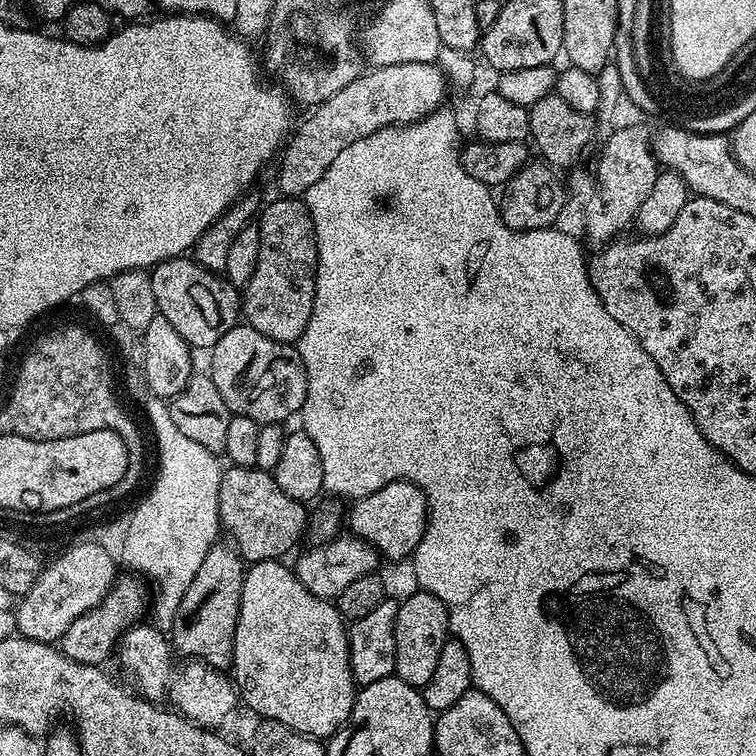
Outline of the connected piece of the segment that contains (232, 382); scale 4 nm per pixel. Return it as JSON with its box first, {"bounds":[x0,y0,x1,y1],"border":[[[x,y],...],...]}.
{"bounds":[210,326,308,425],"border":[[[237,326],[218,338],[210,356],[214,386],[218,386],[222,402],[235,415],[250,418],[259,425],[279,424],[288,422],[303,409],[308,379],[299,347],[266,338],[266,334],[258,334],[253,328]]]}

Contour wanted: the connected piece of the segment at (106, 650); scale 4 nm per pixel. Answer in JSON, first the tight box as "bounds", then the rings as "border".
{"bounds":[60,577,148,667],"border":[[[119,577],[100,605],[92,608],[86,615],[76,618],[70,624],[69,630],[66,630],[66,634],[60,641],[60,649],[64,656],[80,665],[99,667],[106,663],[104,661],[109,658],[111,653],[112,655],[115,653],[123,633],[145,617],[148,610],[147,585],[139,577],[129,577]]]}

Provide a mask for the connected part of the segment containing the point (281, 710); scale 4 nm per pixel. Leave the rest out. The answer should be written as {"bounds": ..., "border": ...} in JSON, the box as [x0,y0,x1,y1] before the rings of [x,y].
{"bounds":[230,560,358,738],"border":[[[257,560],[245,571],[230,672],[243,703],[245,700],[256,708],[257,717],[277,720],[290,730],[313,738],[331,738],[348,723],[358,691],[350,670],[344,617],[333,601],[310,594],[295,571],[280,560]]]}

